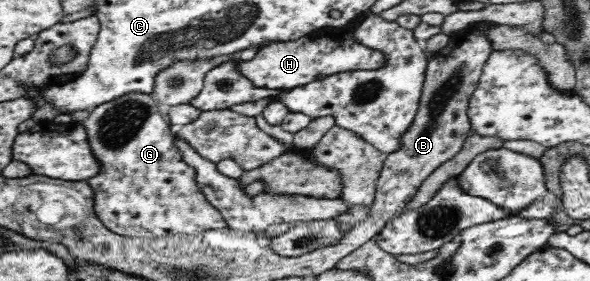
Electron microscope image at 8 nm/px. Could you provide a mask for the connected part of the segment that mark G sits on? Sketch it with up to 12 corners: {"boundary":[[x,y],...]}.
{"boundary":[[150,94],[83,124],[94,213],[130,238],[228,228]]}

